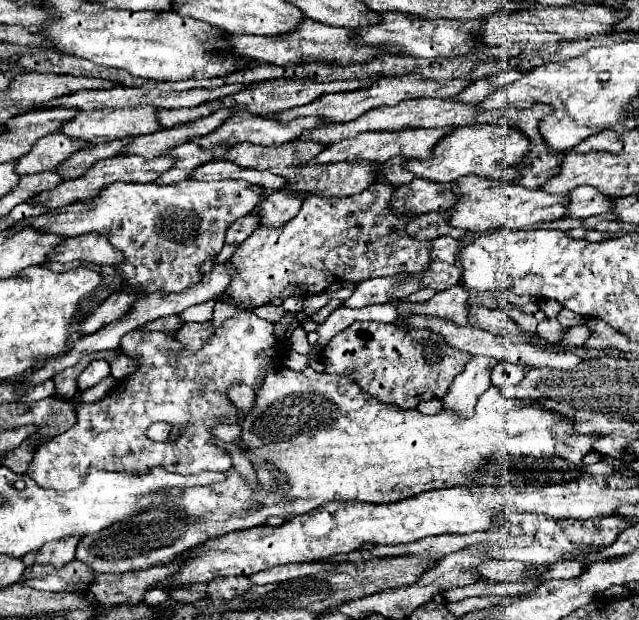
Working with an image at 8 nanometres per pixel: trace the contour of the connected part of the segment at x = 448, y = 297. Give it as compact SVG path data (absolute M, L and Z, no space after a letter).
M455 285L451 289L445 289L437 293L433 299L425 303L399 303L397 313L407 315L425 315L425 317L439 317L445 321L451 321L455 325L467 325L467 307L469 307L469 293L461 285Z

